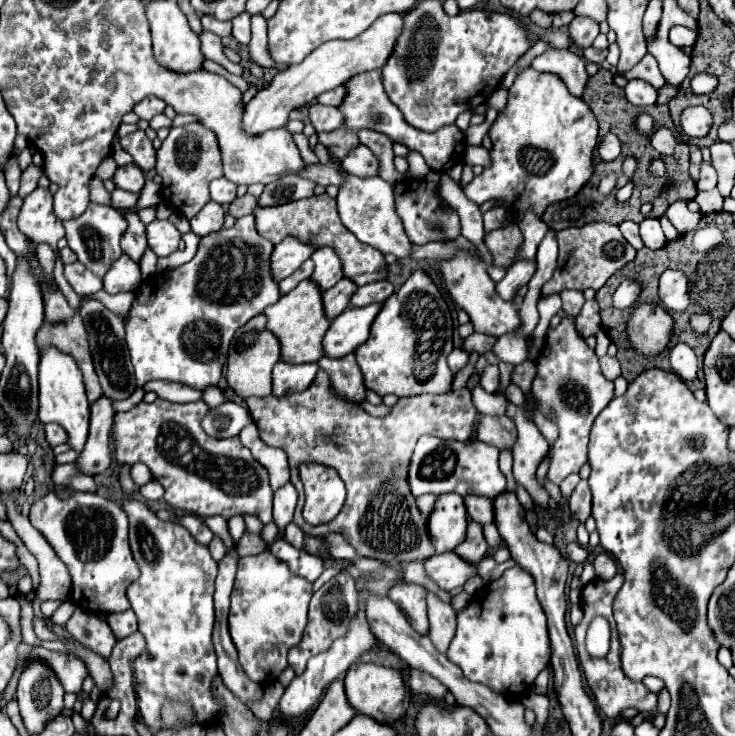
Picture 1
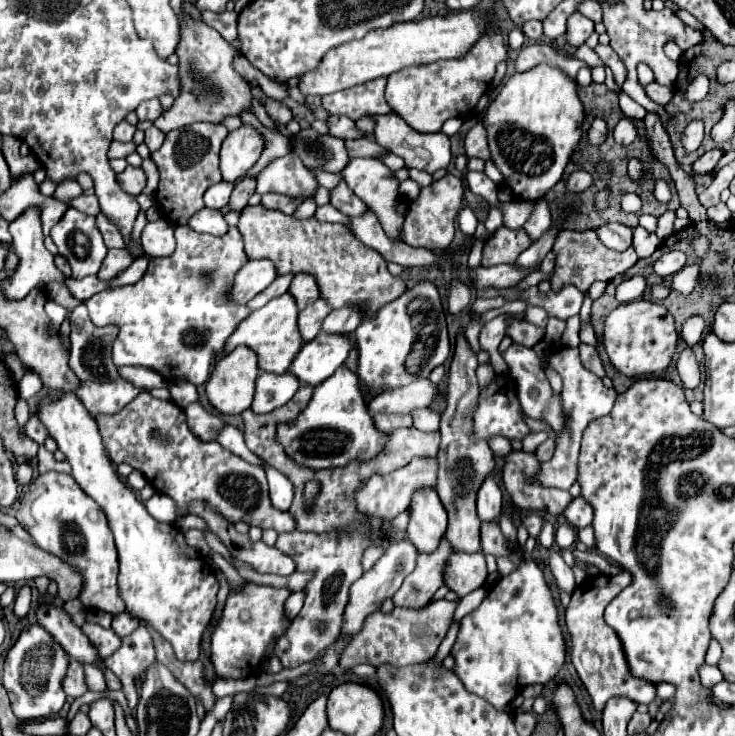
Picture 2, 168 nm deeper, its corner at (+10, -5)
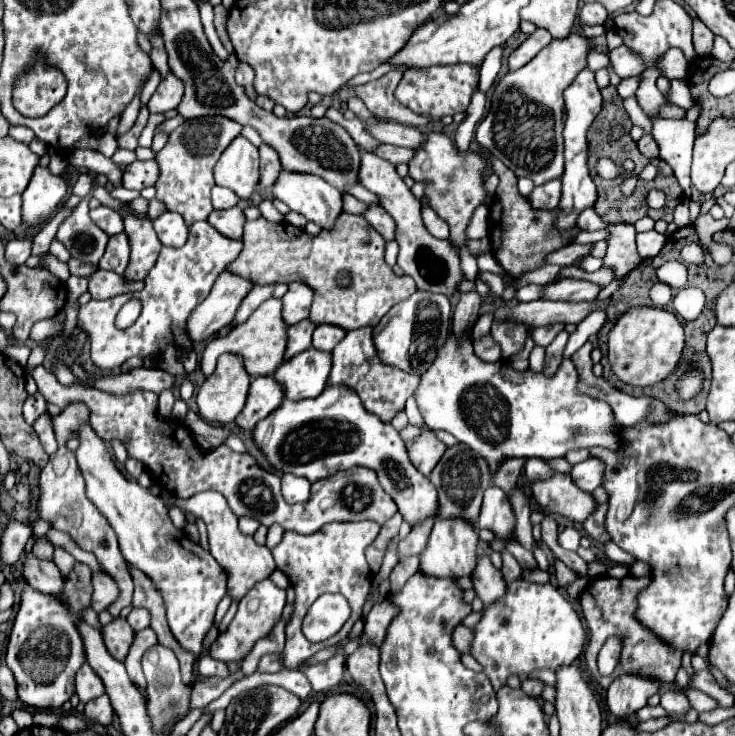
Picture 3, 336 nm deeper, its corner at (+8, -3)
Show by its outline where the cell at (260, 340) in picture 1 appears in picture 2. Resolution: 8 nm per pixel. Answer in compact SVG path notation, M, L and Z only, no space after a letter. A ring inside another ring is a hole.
M236 347L230 355L222 357L216 367L210 373L210 379L206 381L206 395L210 405L222 413L222 415L240 415L242 411L250 409L252 397L254 397L254 381L258 377L258 359L256 353L248 347Z

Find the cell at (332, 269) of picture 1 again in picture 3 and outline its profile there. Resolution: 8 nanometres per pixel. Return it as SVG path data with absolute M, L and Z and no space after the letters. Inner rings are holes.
M290 283L288 293L282 297L284 321L288 325L294 325L294 323L306 319L310 313L312 299L314 299L314 291L308 289L306 283Z

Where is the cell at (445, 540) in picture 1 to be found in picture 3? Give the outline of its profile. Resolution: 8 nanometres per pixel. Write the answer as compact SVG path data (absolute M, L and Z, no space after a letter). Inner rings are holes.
M328 385L320 397L308 401L286 399L282 407L254 427L254 441L266 453L272 467L280 473L306 477L310 483L352 467L374 469L380 477L380 485L396 501L398 511L412 527L440 515L436 487L408 461L398 431L368 413L350 387Z

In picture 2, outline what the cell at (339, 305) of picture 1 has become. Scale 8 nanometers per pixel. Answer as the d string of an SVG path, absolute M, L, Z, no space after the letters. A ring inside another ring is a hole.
M322 299L314 301L312 305L308 305L306 309L300 311L300 315L298 315L298 331L300 331L304 343L312 341L312 339L320 333L322 319L324 319L330 311L332 311L330 305L326 305L326 301L322 301Z

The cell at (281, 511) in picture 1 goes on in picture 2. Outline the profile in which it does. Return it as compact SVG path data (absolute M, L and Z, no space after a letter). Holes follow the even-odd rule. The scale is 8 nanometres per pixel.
M262 465L262 469L268 475L268 485L270 485L270 499L272 505L280 511L288 511L294 499L294 485L290 483L290 479L286 479L286 475L282 475L278 469L270 467L270 465Z

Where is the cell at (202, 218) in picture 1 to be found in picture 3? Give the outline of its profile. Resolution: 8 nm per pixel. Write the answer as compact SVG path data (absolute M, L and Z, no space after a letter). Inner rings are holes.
M232 207L226 211L212 211L206 219L212 227L216 227L222 235L230 239L242 239L242 225L244 225L244 215L240 207Z

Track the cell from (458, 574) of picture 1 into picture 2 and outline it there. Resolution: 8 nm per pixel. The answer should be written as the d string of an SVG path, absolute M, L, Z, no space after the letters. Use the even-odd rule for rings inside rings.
M454 553L446 565L446 585L460 597L480 589L486 583L488 569L482 553Z

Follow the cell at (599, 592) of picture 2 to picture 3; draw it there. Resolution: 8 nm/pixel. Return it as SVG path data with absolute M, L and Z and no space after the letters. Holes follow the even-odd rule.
M600 575L590 579L590 583L586 585L586 589L580 595L580 605L582 605L582 617L586 621L590 639L584 651L584 661L592 673L592 677L600 683L602 689L608 689L608 685L622 675L638 675L638 677L646 677L652 681L660 681L662 687L668 687L674 683L676 671L680 669L680 657L682 653L676 653L672 649L668 649L666 645L660 645L660 641L656 641L656 637L652 637L642 625L638 625L638 621L634 621L632 611L636 609L636 593L640 589L644 589L648 585L650 577L624 577L624 579L614 579L608 575ZM610 637L620 637L622 639L622 653L620 653L620 661L614 669L612 675L602 677L598 673L598 665L596 665L596 657L600 647L610 639Z

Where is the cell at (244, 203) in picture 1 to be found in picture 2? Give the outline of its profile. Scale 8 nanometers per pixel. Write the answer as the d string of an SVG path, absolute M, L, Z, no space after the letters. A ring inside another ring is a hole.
M248 175L240 183L236 183L232 197L230 197L230 209L242 211L248 205L248 199L252 195L254 195L254 175Z

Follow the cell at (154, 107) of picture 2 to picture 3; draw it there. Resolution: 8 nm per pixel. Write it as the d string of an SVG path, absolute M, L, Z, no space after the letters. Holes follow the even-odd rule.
M172 73L160 81L156 93L148 101L150 113L166 113L170 109L176 109L180 103L180 97L184 93L184 85L180 85L180 79L176 79Z

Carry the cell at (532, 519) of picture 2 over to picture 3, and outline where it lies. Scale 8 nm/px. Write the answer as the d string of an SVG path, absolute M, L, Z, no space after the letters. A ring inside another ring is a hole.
M544 517L540 525L542 525L542 543L546 543L546 545L556 553L558 559L568 561L568 559L570 559L570 553L556 543L556 535L558 535L558 525L556 525L556 521L550 519L550 517Z

